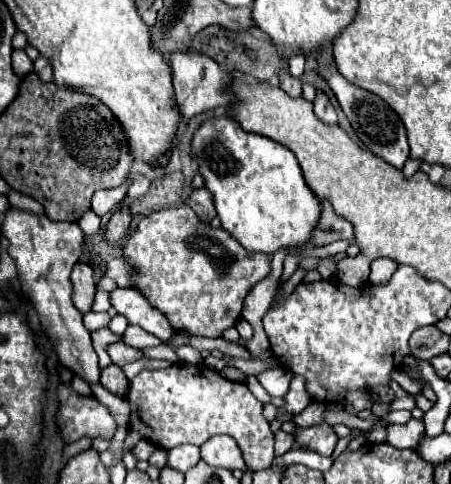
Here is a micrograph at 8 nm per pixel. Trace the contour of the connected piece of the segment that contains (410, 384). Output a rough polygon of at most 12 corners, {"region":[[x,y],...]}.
{"region":[[403,370],[392,372],[392,380],[411,394],[421,392],[420,382]]}

